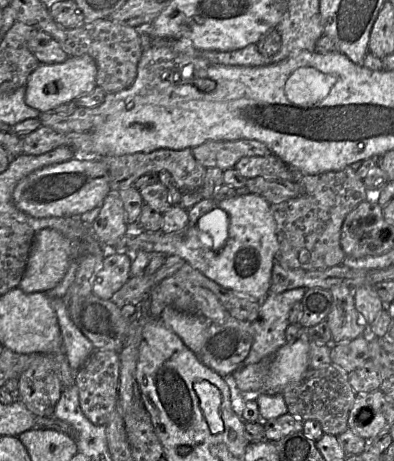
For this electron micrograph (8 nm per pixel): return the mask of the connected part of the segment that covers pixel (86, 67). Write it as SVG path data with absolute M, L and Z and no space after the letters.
M89 55L69 56L64 62L39 64L25 85L25 102L41 113L52 112L56 106L91 92L96 85L97 66Z

